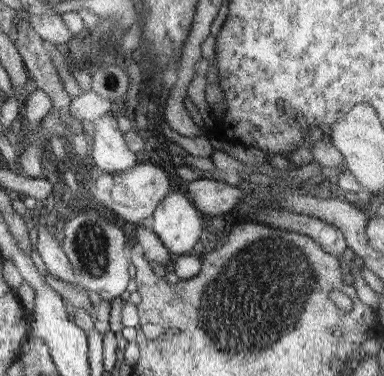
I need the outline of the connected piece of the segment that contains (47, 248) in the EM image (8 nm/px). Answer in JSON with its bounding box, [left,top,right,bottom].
[35,225,75,285]

